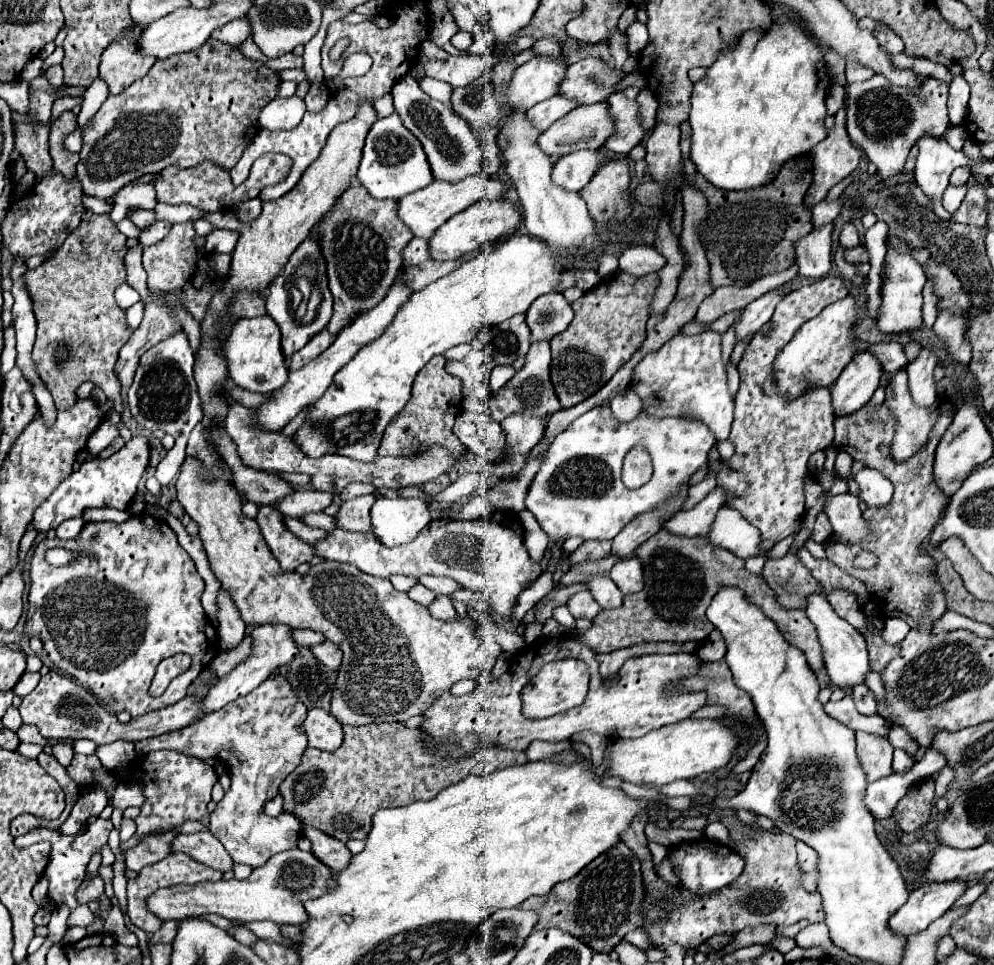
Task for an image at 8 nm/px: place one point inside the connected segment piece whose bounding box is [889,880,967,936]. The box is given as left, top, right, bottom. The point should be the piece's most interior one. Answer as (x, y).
(926, 903)

